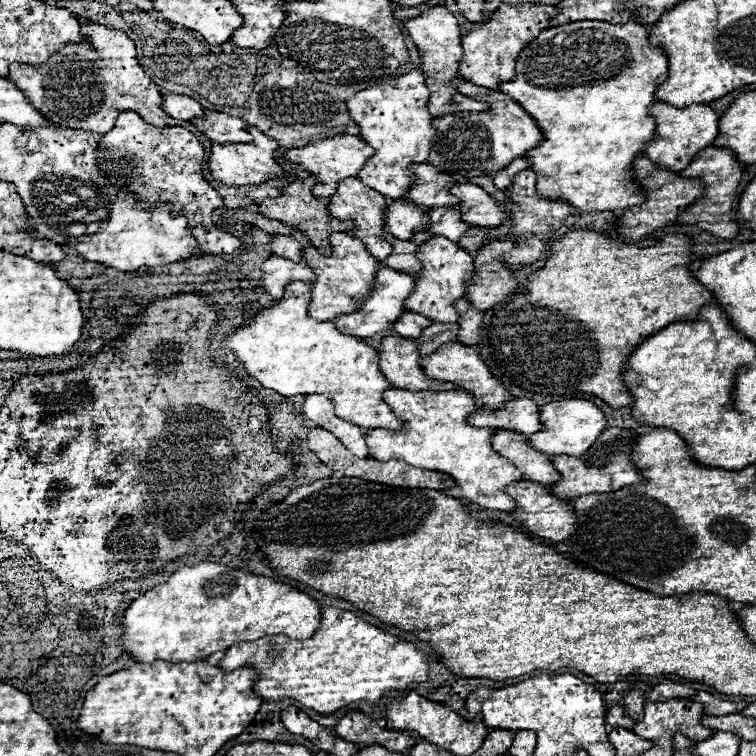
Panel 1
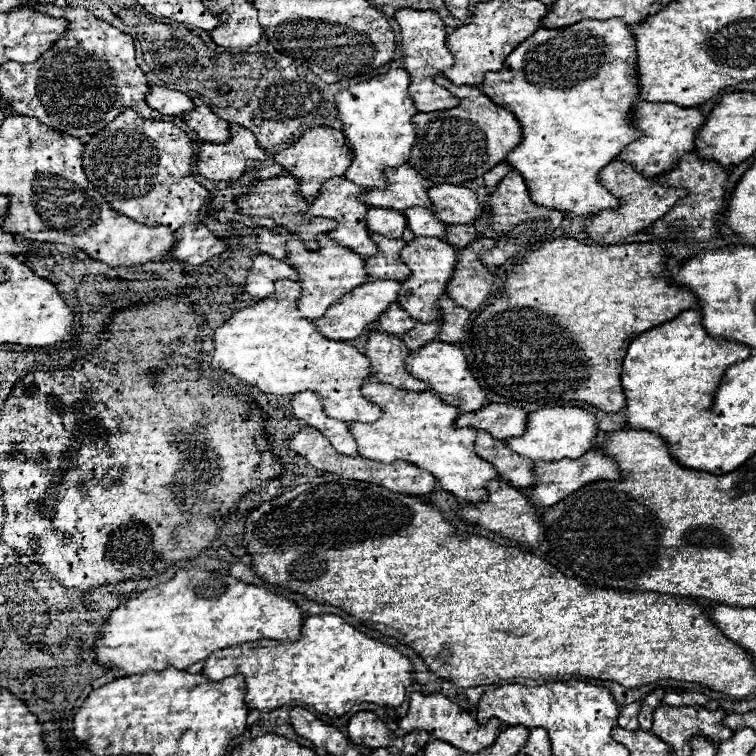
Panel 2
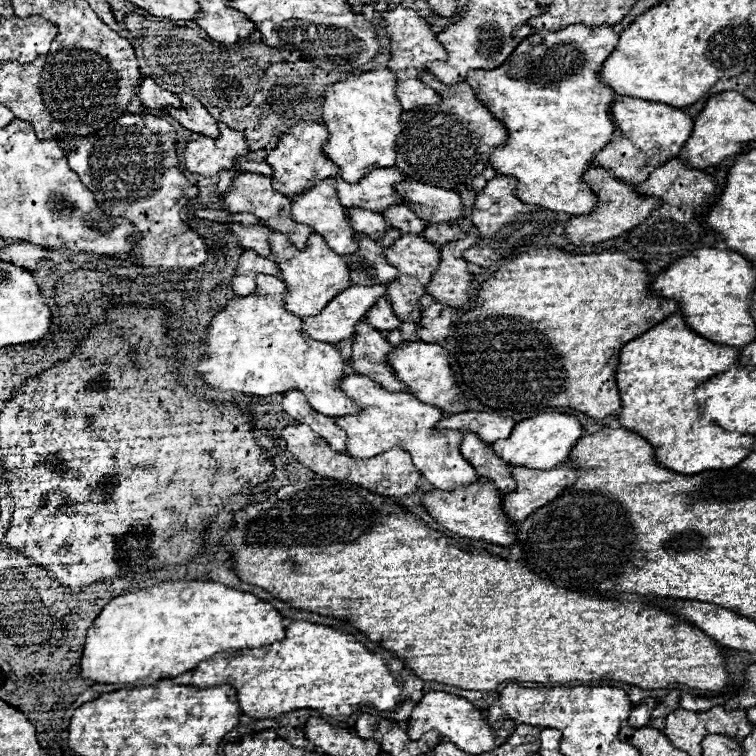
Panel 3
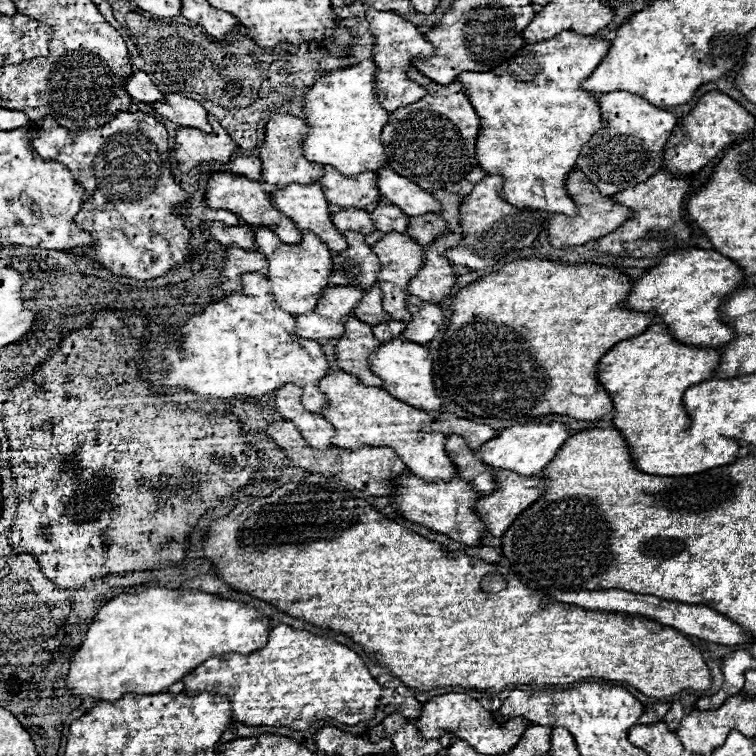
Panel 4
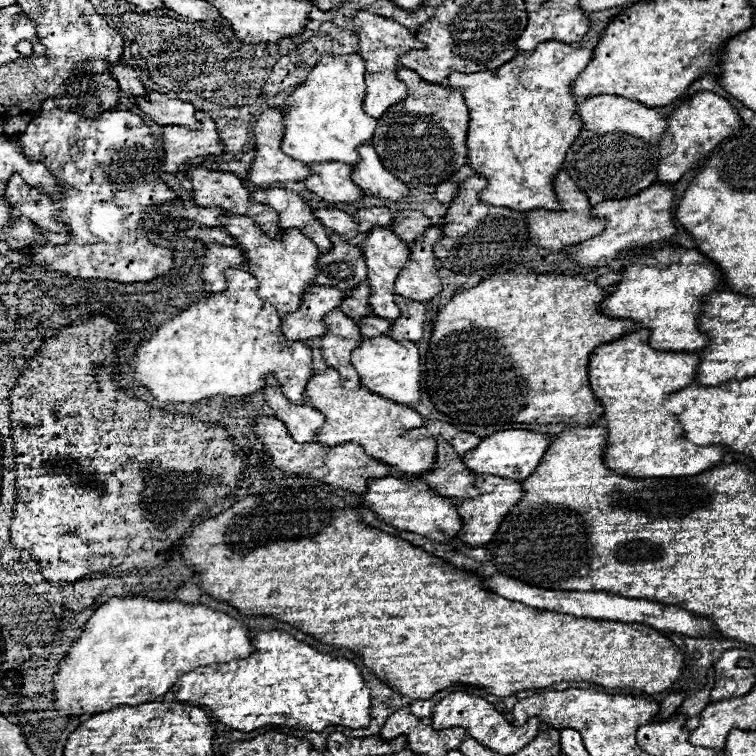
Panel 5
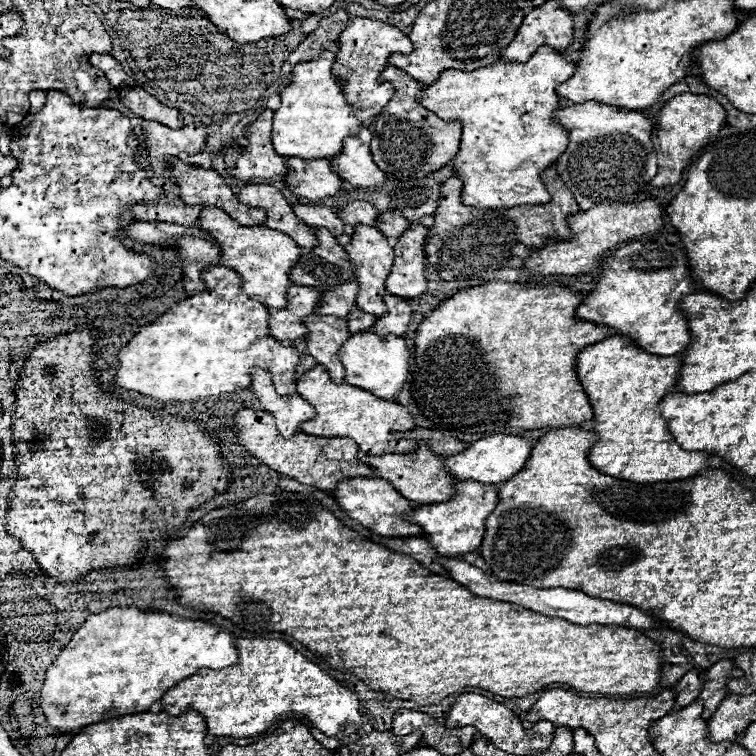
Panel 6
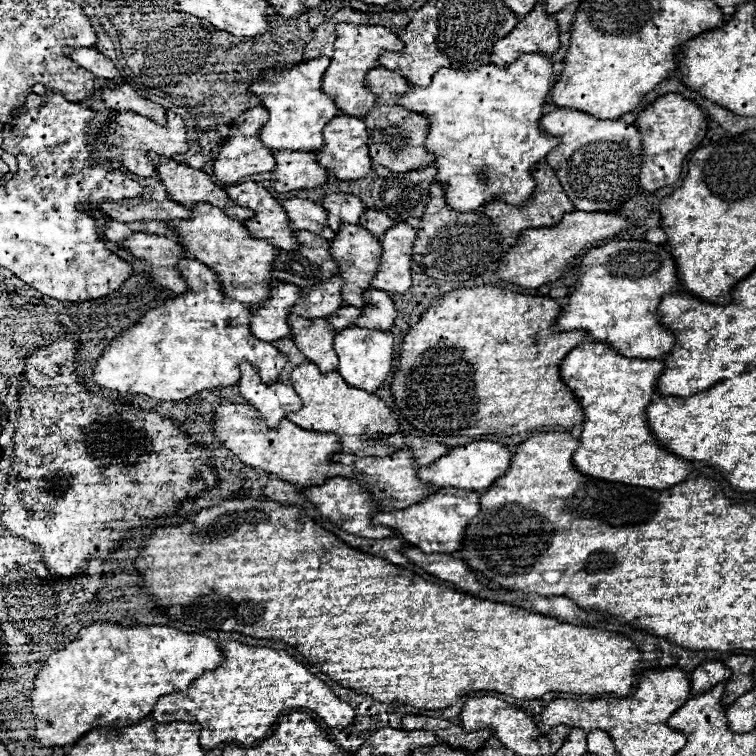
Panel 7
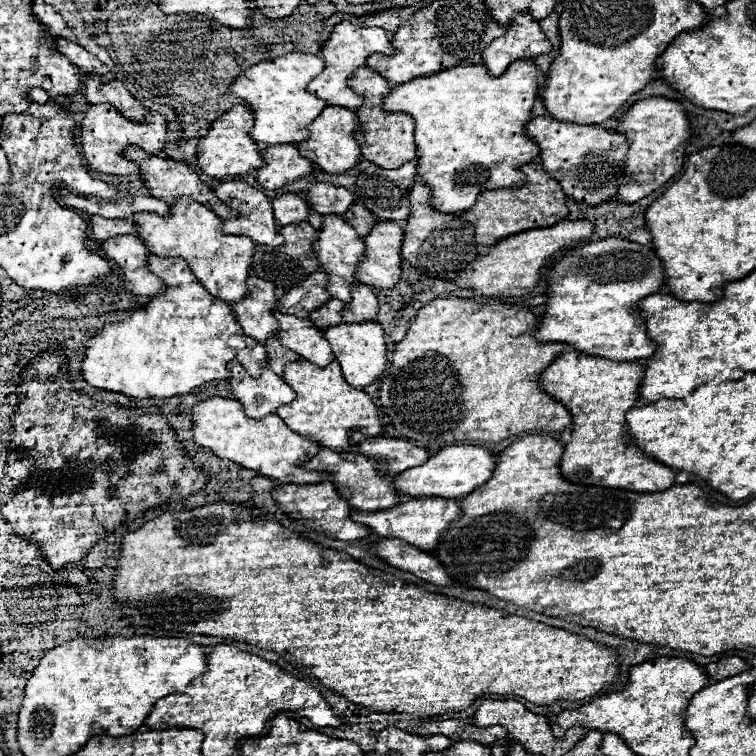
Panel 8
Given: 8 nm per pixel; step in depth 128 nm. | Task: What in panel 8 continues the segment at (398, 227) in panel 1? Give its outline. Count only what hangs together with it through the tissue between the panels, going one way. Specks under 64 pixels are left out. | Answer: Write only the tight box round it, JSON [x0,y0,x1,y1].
[272,194,310,226]

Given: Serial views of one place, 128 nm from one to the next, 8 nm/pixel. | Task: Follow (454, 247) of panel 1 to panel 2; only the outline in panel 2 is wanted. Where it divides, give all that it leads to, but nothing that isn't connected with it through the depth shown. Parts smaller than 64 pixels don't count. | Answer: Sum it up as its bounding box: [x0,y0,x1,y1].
[398,238,456,324]

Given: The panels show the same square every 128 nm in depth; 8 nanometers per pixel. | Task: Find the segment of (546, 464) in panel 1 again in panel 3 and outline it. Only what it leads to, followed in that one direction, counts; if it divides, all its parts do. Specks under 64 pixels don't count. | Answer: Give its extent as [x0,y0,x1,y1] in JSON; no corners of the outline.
[460,432,516,492]

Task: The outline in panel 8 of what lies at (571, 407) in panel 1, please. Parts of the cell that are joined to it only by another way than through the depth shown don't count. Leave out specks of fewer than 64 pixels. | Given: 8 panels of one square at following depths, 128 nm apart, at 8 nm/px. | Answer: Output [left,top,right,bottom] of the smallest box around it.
[394,446,494,498]

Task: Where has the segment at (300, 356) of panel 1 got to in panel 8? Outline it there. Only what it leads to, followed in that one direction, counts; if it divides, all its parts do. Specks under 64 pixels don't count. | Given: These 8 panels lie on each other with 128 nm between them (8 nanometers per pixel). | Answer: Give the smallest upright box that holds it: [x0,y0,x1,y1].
[84,256,266,398]

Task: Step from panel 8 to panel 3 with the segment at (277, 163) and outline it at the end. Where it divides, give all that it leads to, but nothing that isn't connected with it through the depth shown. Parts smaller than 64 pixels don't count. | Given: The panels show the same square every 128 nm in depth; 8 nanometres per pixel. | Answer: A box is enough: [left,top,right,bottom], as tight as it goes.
[334,168,406,212]

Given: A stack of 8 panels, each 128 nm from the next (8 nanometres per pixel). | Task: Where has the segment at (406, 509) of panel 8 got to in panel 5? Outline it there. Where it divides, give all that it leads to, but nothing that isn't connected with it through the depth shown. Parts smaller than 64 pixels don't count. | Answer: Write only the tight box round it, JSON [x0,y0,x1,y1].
[454,476,522,546]

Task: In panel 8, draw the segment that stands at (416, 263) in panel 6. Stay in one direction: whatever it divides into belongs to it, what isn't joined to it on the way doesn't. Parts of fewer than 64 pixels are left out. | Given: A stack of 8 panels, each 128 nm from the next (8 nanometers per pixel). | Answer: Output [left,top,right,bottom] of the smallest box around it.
[354,220,404,288]

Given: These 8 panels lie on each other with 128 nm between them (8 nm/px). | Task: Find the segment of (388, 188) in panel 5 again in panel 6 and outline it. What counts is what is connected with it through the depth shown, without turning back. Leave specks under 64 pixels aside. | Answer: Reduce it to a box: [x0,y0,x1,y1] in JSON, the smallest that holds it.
[332,128,384,188]

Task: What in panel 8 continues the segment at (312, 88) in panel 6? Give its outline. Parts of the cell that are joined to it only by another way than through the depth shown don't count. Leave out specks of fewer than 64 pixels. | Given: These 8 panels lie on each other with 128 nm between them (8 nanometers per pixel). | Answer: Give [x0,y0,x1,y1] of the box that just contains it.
[230,52,326,144]

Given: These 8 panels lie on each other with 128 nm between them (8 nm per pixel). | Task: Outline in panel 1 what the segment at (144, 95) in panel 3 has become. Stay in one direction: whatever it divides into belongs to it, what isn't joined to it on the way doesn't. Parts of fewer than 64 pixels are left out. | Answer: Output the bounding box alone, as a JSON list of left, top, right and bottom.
[160,94,204,120]

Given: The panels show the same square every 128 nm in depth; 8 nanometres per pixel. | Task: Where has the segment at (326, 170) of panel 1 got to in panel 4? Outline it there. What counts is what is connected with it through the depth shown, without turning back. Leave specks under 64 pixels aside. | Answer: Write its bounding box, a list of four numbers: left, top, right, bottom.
[260,114,322,188]

